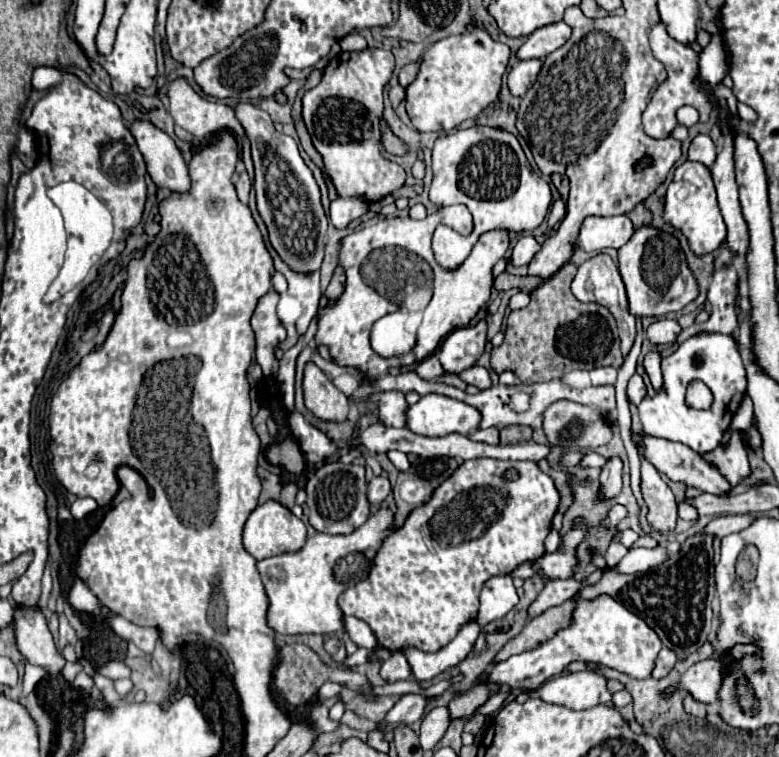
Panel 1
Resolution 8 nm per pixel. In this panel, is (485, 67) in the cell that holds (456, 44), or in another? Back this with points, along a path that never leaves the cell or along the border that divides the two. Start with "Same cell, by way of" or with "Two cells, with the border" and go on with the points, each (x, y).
Same cell, by way of (484, 67)

